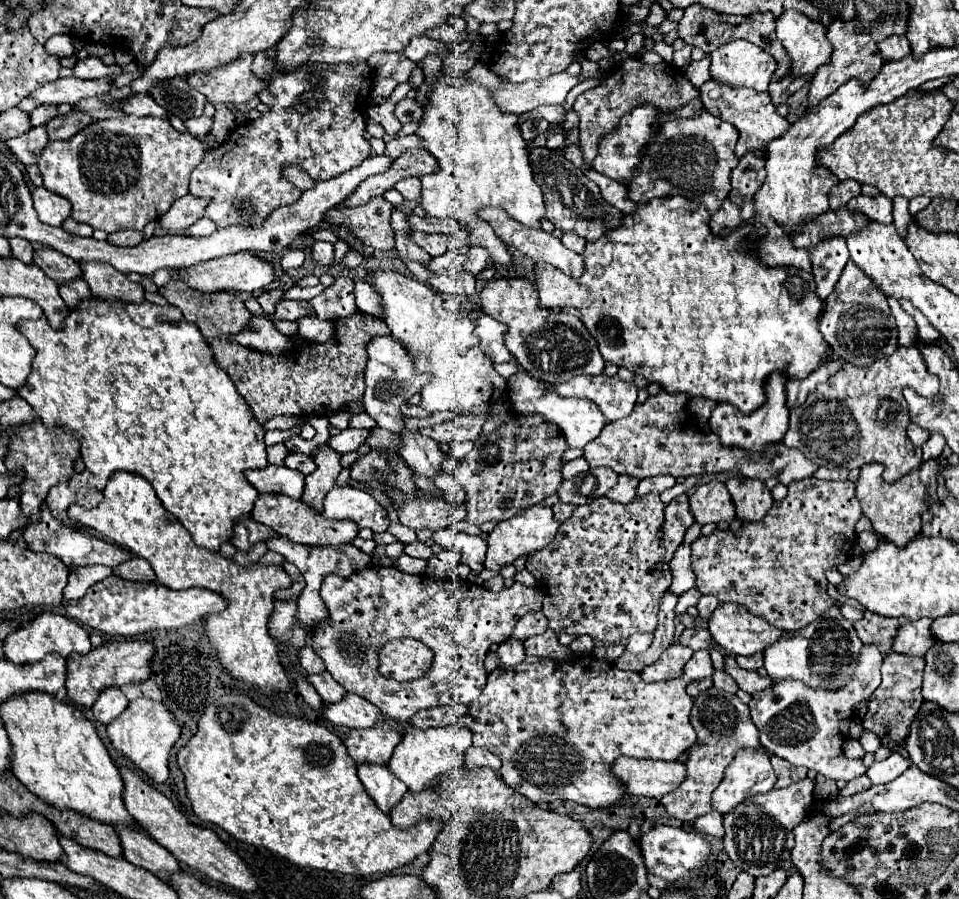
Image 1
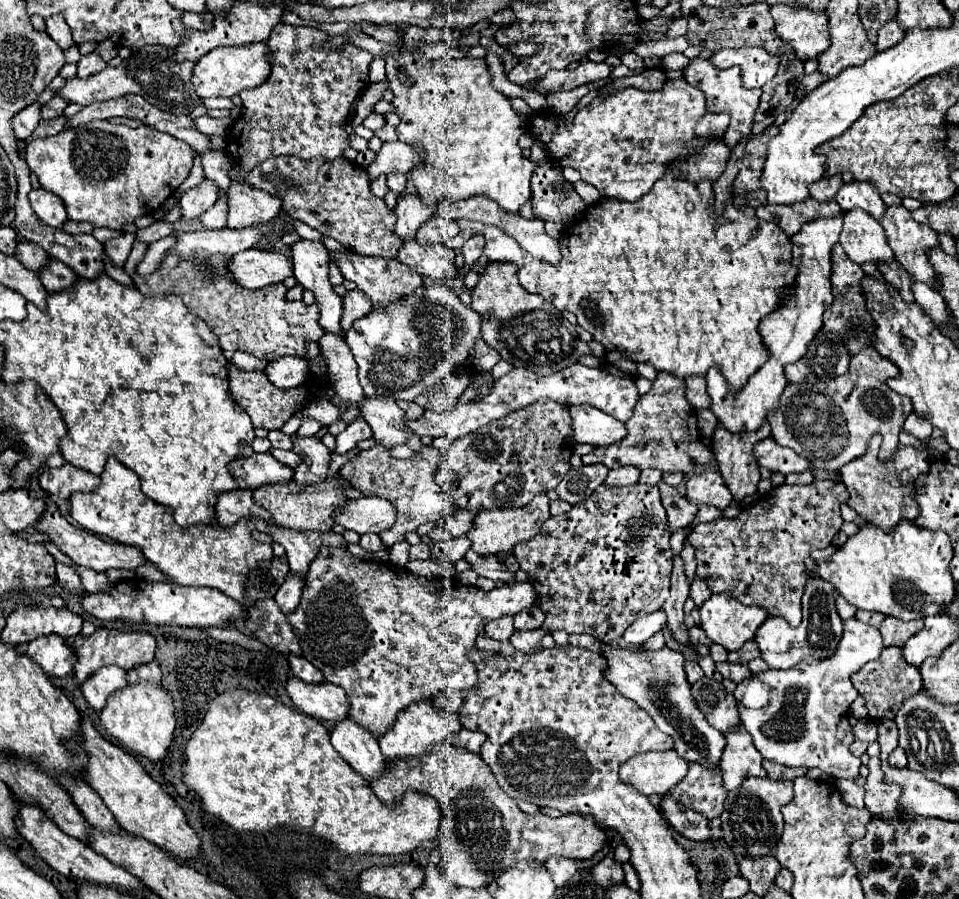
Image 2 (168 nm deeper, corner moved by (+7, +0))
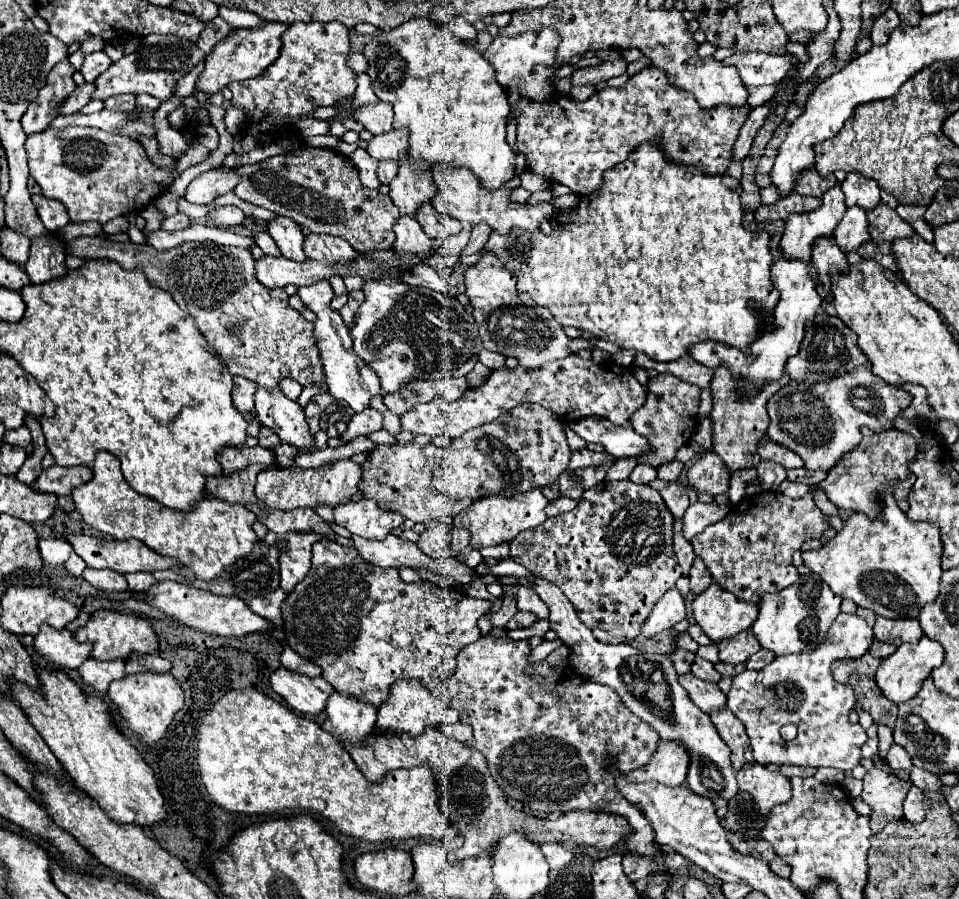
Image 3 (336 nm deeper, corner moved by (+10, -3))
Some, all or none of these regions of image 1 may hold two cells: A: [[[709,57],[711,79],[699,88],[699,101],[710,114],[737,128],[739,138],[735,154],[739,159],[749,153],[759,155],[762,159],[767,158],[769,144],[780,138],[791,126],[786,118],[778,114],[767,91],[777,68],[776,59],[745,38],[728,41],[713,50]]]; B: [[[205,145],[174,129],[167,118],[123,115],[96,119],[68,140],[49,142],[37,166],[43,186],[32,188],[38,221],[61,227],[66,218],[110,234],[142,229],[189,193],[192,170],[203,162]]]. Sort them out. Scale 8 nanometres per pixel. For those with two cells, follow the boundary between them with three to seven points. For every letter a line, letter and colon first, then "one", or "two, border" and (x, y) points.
A: two, border (711, 79), (734, 87), (750, 87), (757, 91), (766, 91)
B: two, border (43, 187), (62, 195), (69, 201), (71, 205), (70, 216)

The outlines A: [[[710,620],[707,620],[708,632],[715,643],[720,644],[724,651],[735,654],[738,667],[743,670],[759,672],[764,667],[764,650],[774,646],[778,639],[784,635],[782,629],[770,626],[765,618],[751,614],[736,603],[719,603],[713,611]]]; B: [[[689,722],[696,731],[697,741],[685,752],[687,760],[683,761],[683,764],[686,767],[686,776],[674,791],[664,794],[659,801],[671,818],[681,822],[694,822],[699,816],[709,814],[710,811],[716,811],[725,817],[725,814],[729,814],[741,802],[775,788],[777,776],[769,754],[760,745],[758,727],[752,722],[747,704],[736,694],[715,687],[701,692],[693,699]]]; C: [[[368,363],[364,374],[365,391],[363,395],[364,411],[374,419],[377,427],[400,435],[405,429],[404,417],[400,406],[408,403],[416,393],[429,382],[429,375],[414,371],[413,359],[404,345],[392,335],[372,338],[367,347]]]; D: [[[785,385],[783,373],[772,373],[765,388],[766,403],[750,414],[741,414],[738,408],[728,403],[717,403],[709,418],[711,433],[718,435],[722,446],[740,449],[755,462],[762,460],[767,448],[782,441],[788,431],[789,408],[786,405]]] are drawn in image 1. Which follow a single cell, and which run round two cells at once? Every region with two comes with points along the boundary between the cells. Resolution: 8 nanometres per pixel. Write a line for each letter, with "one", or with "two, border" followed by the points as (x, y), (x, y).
A: two, border (762, 652), (757, 651), (749, 655), (735, 655)
B: two, border (761, 747), (741, 749), (725, 767), (722, 778), (710, 795), (713, 810)
C: one
D: one

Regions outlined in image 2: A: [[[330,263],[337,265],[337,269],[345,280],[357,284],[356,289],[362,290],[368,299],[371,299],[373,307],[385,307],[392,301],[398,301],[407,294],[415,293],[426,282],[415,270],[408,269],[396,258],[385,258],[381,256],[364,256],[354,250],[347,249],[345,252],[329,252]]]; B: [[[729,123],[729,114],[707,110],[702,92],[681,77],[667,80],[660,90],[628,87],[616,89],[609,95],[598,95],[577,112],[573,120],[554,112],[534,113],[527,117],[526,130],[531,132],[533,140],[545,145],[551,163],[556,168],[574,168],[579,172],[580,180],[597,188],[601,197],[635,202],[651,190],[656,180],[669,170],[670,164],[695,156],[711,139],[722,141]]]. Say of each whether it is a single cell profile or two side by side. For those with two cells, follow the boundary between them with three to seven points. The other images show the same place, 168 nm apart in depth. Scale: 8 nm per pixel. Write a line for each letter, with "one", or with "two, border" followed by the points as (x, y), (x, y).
A: one
B: one

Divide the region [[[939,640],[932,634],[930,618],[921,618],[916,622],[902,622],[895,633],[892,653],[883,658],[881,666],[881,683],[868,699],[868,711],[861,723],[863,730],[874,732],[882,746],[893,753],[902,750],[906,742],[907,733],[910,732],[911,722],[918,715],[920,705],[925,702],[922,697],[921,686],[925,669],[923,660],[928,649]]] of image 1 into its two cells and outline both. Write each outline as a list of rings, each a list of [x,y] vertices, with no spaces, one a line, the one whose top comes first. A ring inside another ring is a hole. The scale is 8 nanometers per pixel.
[[[921,618],[916,622],[902,622],[895,633],[893,652],[912,658],[925,658],[928,649],[939,640],[932,634],[930,618]]]
[[[892,651],[886,655],[886,658],[883,658],[881,683],[867,698],[868,711],[864,719],[861,719],[863,730],[874,732],[880,738],[881,745],[891,753],[905,748],[904,742],[906,742],[907,733],[910,732],[911,722],[915,715],[918,715],[922,702],[925,702],[921,693],[924,669],[923,658],[912,658]]]

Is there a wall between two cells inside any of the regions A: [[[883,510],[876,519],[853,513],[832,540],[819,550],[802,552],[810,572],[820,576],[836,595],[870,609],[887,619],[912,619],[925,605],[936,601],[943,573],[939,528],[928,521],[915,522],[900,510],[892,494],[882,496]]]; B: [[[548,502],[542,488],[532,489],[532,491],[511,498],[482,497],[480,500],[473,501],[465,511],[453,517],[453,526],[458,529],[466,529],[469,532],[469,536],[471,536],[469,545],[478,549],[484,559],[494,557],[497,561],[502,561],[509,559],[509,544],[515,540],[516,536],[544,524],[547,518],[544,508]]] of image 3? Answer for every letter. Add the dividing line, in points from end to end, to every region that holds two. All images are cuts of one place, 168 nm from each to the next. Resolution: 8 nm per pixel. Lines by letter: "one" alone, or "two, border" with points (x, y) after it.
A: one
B: two, border (509, 543), (501, 542), (479, 550)

